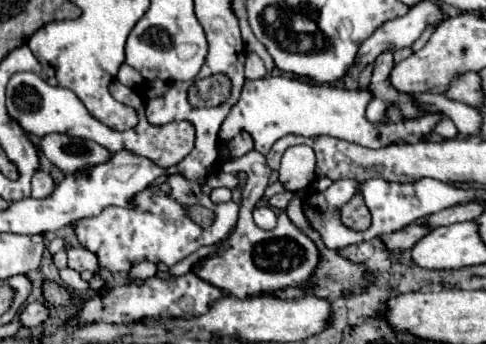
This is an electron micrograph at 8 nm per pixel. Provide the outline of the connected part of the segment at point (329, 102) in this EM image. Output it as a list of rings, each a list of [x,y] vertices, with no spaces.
[[[265,76],[259,80],[247,80],[239,102],[229,110],[227,118],[223,120],[223,126],[219,130],[219,138],[231,140],[241,130],[249,132],[255,140],[255,150],[261,154],[267,154],[271,146],[287,136],[333,136],[347,142],[355,142],[365,148],[383,148],[397,140],[415,144],[419,142],[427,132],[435,128],[435,124],[443,118],[441,114],[427,114],[423,118],[415,120],[403,120],[397,108],[389,110],[389,122],[387,124],[371,124],[365,118],[365,108],[371,100],[369,90],[343,90],[329,84],[311,84],[301,82],[297,78],[285,78],[285,76]]]

